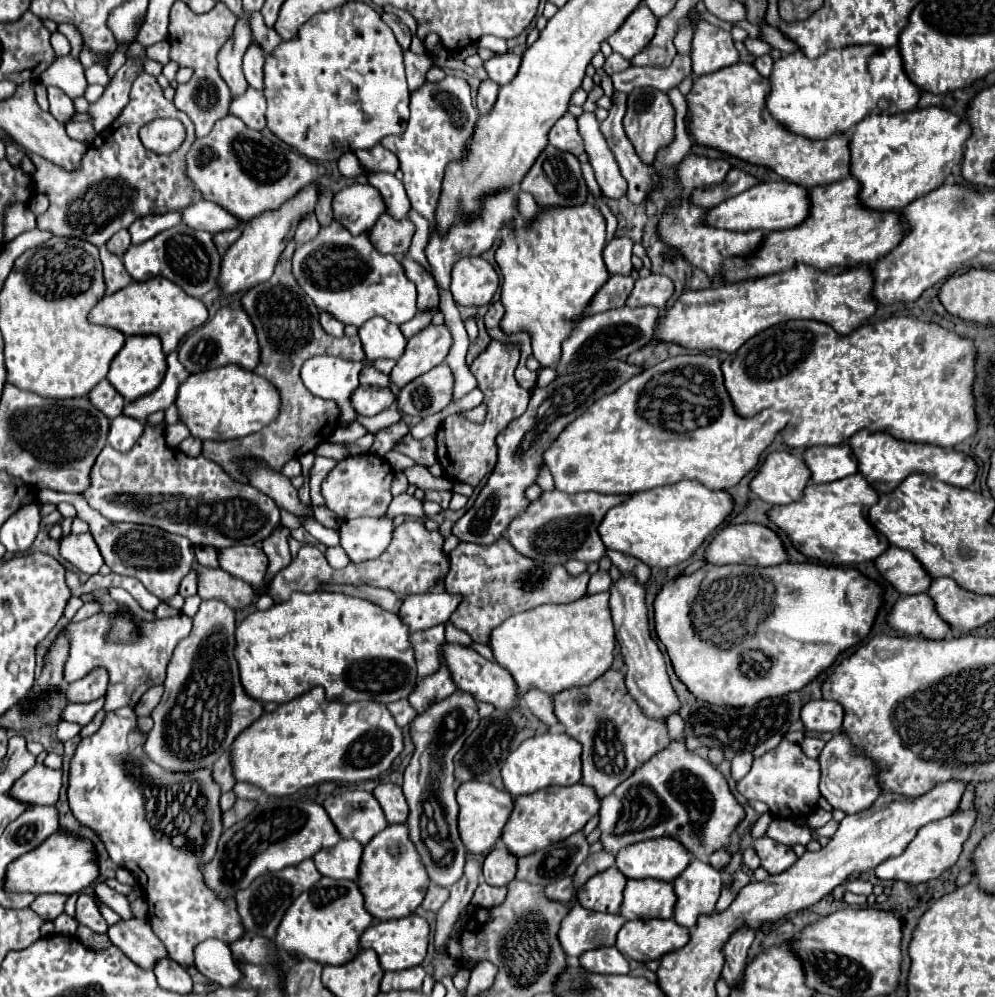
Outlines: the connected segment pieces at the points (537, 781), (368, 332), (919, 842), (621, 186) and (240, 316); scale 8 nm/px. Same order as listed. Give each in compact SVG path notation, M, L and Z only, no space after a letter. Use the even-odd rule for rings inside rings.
M541 734L527 738L519 750L515 750L501 770L505 790L511 796L531 794L547 786L571 786L581 780L581 746L577 740L569 738L567 734Z
M371 318L359 328L359 338L369 360L391 358L391 354L403 354L407 340L401 334L397 324L387 322L385 318Z
M973 804L969 810L955 810L951 812L951 816L923 826L913 838L913 842L909 842L903 854L895 858L887 858L887 862L881 862L875 868L875 876L879 880L901 880L907 884L921 884L939 878L945 870L949 870L957 862L975 820L977 820L977 806Z
M583 112L579 116L579 134L585 144L585 152L589 156L589 164L593 168L595 180L605 198L619 200L627 194L627 182L619 172L615 156L607 146L595 113Z
M239 304L223 306L211 320L193 330L185 342L177 350L179 362L193 374L211 368L219 368L225 364L237 364L243 370L253 370L259 364L259 342L255 336L255 328Z

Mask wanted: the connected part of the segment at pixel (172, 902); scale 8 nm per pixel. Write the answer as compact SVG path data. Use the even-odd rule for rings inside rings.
M119 708L119 710L115 710L115 712L111 712L111 714L107 714L105 716L105 720L103 720L103 724L101 724L101 728L95 732L95 734L91 734L91 736L87 736L87 738L83 738L81 742L79 742L79 746L77 746L77 750L75 750L75 754L73 754L73 758L71 758L71 762L69 762L69 788L67 788L67 798L69 798L69 808L71 808L71 812L73 812L73 816L83 824L83 826L87 826L87 828L91 828L99 838L101 838L101 842L105 844L105 848L107 848L107 854L109 854L109 858L117 864L117 866L121 866L121 868L127 868L129 872L133 872L135 874L135 878L137 878L137 884L143 888L143 894L145 894L145 900L147 900L147 904L149 904L149 924L151 924L151 928L153 928L153 932L159 936L159 940L165 944L165 948L167 948L167 952L171 954L171 958L173 960L177 960L181 966L193 966L193 950L195 950L195 946L199 944L199 942L203 942L203 940L207 940L207 938L217 938L217 940L223 940L223 942L227 942L227 944L231 944L233 940L237 940L237 938L241 938L243 936L243 926L241 926L241 918L239 918L239 914L237 914L237 906L235 906L235 900L233 898L227 898L225 902L221 902L205 884L203 884L203 876L201 876L201 872L199 872L199 864L203 864L203 862L209 862L213 856L215 856L215 850L217 850L217 840L219 840L219 836L221 836L221 832L223 832L223 828L221 828L221 810L219 810L219 796L221 796L221 792L219 792L219 786L213 782L213 778L211 778L211 770L197 770L197 772L191 772L191 774L171 774L171 772L165 772L163 768L159 768L159 766L155 766L151 760L147 760L147 756L143 754L143 742L145 742L145 734L141 734L139 730L137 730L137 716L135 716L135 712L133 712L133 708ZM197 812L201 812L201 814L205 814L203 816L203 828L189 828L189 820L197 814Z

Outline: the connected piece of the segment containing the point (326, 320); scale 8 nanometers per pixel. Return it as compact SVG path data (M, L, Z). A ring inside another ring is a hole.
M321 312L319 316L319 324L323 326L323 330L329 334L329 336L335 336L335 338L341 338L343 336L343 324L339 320L335 320L333 316L329 316L327 312Z

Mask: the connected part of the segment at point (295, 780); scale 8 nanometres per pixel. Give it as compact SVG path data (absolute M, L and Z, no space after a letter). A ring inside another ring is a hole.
M321 686L281 704L275 712L263 714L231 744L231 766L237 782L259 786L269 796L289 796L301 788L321 782L361 782L383 774L403 750L401 728L391 718L385 704L377 702L329 702Z

